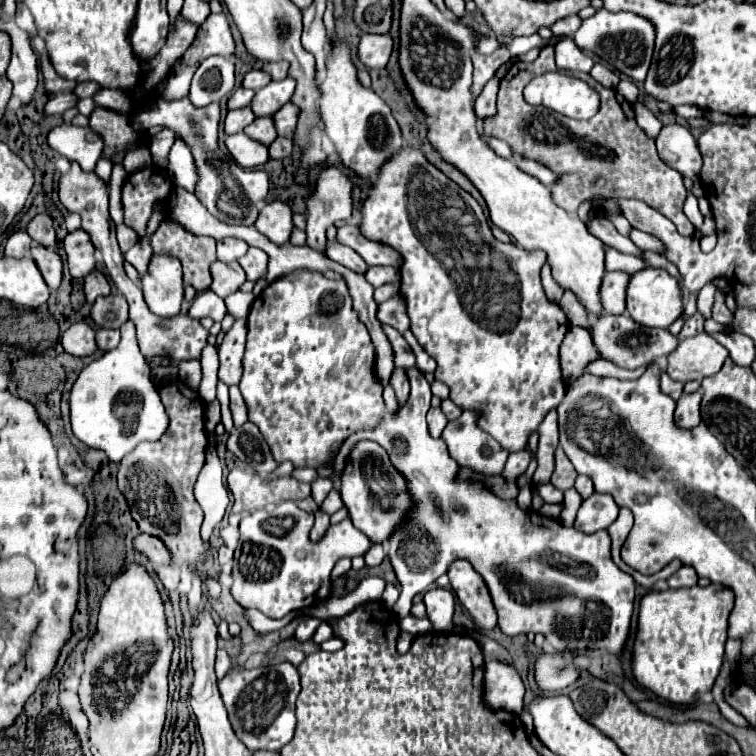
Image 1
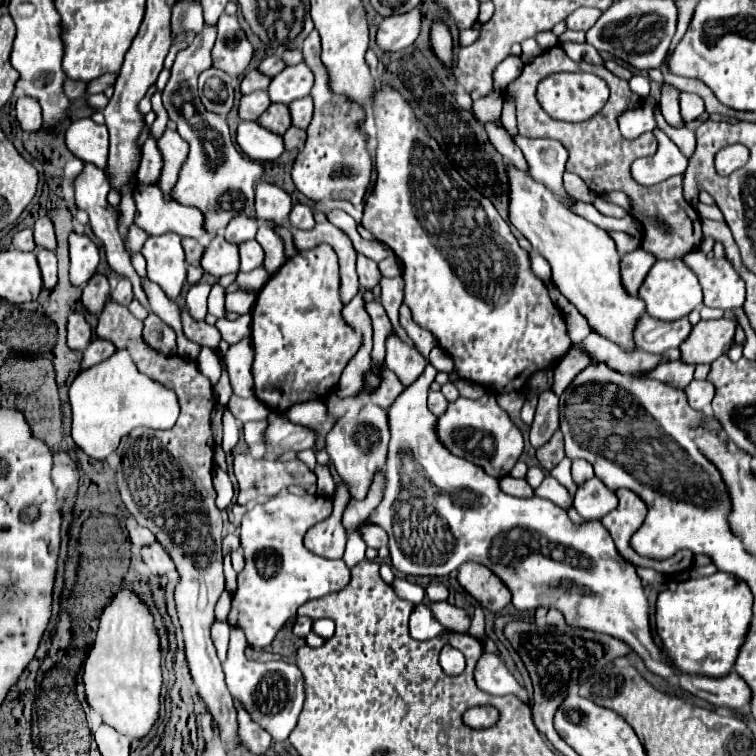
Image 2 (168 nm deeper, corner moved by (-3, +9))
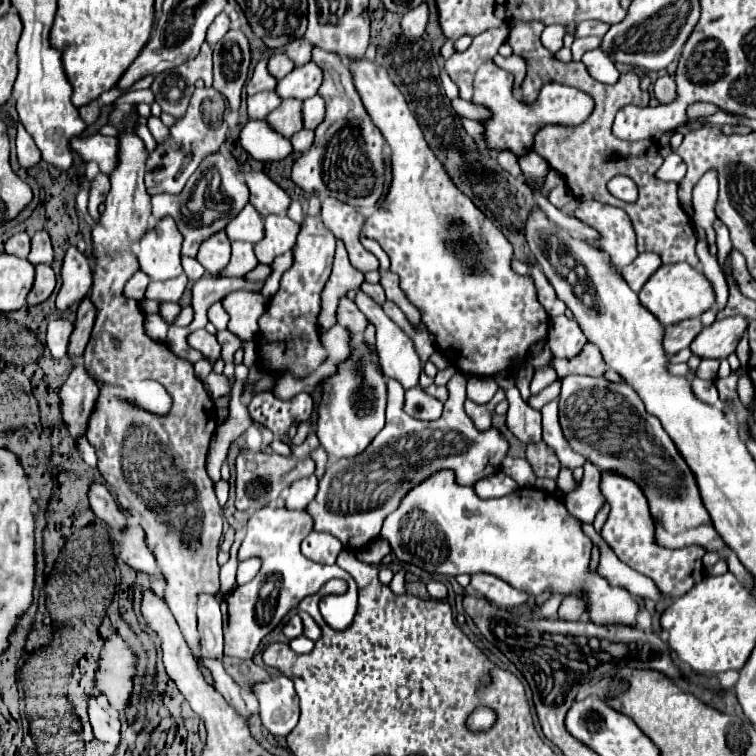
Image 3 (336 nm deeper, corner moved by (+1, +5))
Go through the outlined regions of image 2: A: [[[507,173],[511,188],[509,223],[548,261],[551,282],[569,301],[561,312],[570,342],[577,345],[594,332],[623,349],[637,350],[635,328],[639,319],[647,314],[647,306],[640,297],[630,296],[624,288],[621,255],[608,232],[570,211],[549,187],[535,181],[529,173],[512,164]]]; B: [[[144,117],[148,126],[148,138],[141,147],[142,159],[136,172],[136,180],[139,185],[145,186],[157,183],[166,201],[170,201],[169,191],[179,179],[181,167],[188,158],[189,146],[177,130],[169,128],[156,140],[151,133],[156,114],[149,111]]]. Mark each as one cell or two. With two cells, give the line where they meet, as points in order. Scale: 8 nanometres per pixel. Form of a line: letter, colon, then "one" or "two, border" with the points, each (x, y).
A: two, border (569, 301), (586, 319), (592, 331)
B: two, border (157, 140), (156, 146), (161, 153), (163, 161), (157, 183)

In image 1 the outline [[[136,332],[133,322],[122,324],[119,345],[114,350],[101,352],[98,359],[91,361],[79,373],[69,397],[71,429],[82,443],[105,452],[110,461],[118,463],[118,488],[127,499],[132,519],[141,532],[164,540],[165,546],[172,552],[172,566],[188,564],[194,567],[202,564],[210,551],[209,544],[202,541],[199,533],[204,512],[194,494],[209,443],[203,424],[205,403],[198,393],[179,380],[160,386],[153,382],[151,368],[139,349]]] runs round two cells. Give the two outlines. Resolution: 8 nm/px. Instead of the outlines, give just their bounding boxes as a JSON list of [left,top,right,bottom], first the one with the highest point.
[[69,322,168,463],[116,380,210,567]]

